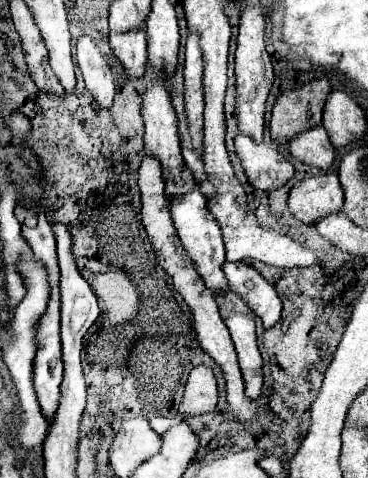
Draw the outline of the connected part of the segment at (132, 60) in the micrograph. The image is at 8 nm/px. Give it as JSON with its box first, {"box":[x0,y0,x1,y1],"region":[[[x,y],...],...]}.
{"box":[109,26,147,78],"region":[[[145,26],[133,28],[129,32],[111,32],[109,44],[113,48],[113,54],[119,58],[119,62],[125,66],[125,70],[139,78],[145,72],[147,64],[147,38],[145,38]]]}

